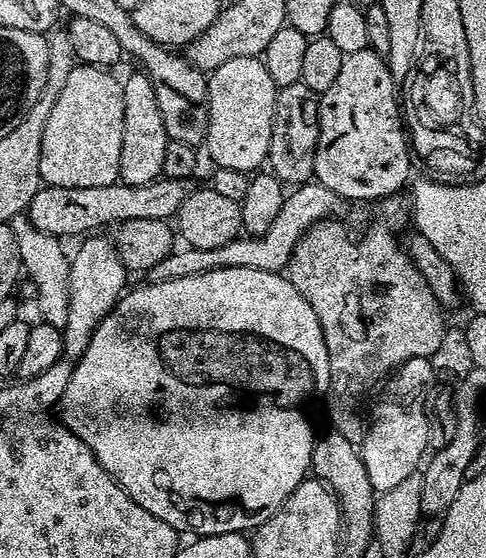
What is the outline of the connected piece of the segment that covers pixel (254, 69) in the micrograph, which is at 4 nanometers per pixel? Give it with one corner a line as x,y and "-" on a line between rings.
261,57
227,59
223,67
208,74
207,80
209,120
203,145
213,156
212,164
244,173
260,170
269,156
279,88
271,79
264,60

